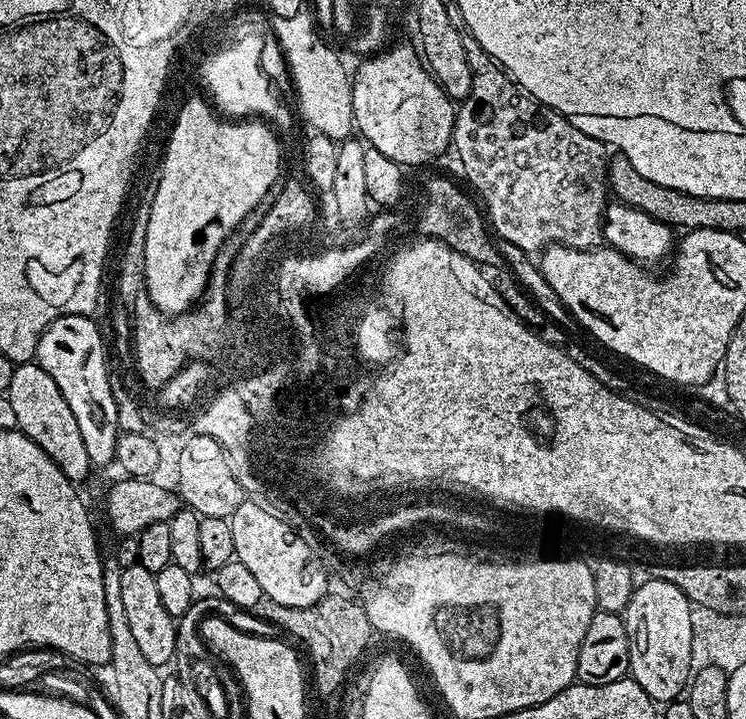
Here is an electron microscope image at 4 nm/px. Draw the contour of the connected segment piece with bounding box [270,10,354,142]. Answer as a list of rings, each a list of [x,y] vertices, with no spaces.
[[[302,10],[294,18],[272,16],[271,35],[280,43],[281,52],[292,76],[294,99],[300,103],[300,112],[313,133],[328,136],[341,142],[354,132],[352,119],[352,82],[349,69],[344,69],[340,56],[319,36],[318,25],[307,11]]]

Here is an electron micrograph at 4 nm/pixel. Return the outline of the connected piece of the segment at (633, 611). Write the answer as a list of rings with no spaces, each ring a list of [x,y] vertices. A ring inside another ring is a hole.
[[[646,579],[645,584],[637,583],[632,590],[632,597],[628,599],[628,604],[624,607],[623,617],[626,626],[626,634],[630,638],[630,669],[631,679],[646,690],[646,694],[653,702],[671,702],[681,699],[682,693],[690,683],[690,677],[694,672],[692,662],[692,635],[690,634],[690,610],[693,603],[688,600],[682,590],[678,590],[673,583]]]

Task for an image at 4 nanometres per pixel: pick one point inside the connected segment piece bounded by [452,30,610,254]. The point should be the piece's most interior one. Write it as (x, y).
(544, 182)

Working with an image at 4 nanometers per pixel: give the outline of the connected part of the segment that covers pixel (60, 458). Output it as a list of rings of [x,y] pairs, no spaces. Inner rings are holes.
[[[35,362],[18,364],[13,370],[7,393],[10,402],[14,405],[14,415],[18,417],[16,428],[30,437],[52,459],[54,466],[58,466],[58,470],[66,474],[68,480],[77,486],[83,485],[82,482],[87,478],[88,471],[93,471],[94,466],[90,462],[90,454],[86,454],[86,445],[82,443],[82,433],[78,430],[78,422],[74,418],[74,413],[70,411],[70,406],[66,406],[66,398],[62,398],[62,390],[58,390],[54,378],[50,378],[50,374],[46,374],[46,370],[42,370]]]

